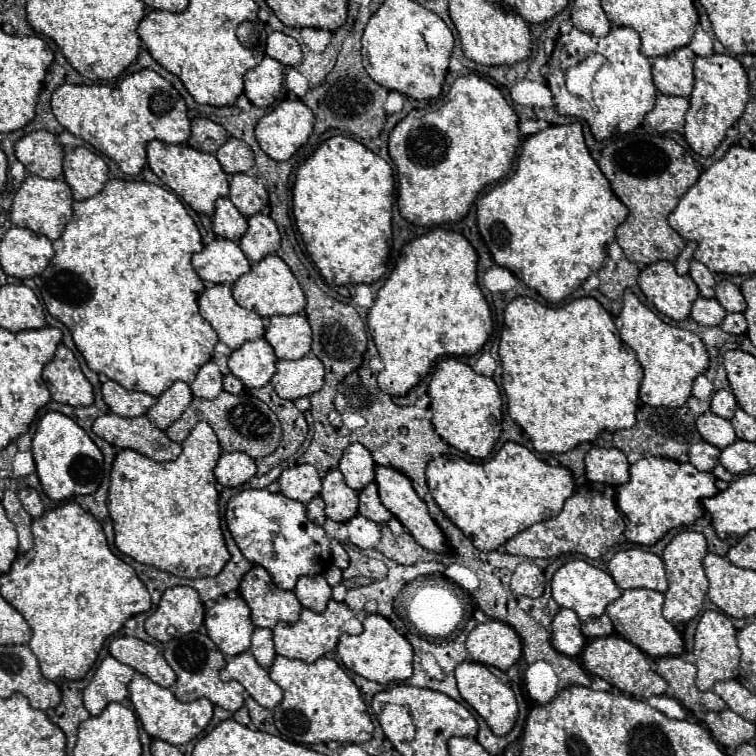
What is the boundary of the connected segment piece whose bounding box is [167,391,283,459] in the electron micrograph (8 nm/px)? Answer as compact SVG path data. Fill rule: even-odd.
M223 391L213 401L195 397L191 401L191 405L185 409L185 413L167 429L167 437L173 439L175 443L183 443L185 437L189 435L189 431L199 421L207 421L213 427L213 431L219 437L219 445L223 451L243 451L243 453L251 455L253 459L261 459L261 457L271 455L281 443L283 431L281 431L281 423L275 417L275 413L261 399L247 395L247 393L231 395L231 393Z

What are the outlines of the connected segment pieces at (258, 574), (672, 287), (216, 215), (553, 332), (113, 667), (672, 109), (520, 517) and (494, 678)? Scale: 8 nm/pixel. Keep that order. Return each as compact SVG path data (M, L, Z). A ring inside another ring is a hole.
M253 565L243 577L239 593L251 607L251 619L257 627L273 629L281 621L295 623L303 609L295 593L279 589L261 565Z
M671 261L645 267L637 281L649 303L675 321L685 319L691 313L693 301L699 297L695 281L689 275L677 275Z
M217 199L213 213L213 231L216 235L231 239L235 243L241 241L247 231L247 219L237 211L237 207L227 199Z
M531 297L513 299L505 309L499 357L507 411L523 427L539 453L565 453L579 443L595 441L603 431L613 433L635 425L643 369L635 351L621 341L611 313L597 299L581 297L561 307L543 305Z
M105 657L91 683L83 691L83 703L91 715L101 715L101 711L111 703L111 701L125 701L127 699L127 685L133 679L135 669L119 663L113 657Z
M657 95L657 105L647 113L645 121L659 133L677 131L685 125L685 111L689 109L689 99Z
M507 441L501 451L493 457L487 459L483 463L471 463L465 459L451 459L451 457L437 457L433 461L429 461L427 465L427 483L431 489L433 499L437 501L437 505L441 507L441 511L467 535L471 537L473 545L479 551L495 551L501 545L505 545L513 535L521 533L523 529L541 523L543 519L551 519L555 515L559 515L559 511L563 509L563 503L567 497L571 497L575 493L575 481L569 469L557 465L549 465L541 459L537 459L527 447Z
M465 661L455 669L455 677L457 677L457 687L461 691L461 697L487 721L493 733L507 735L513 729L519 713L515 693L507 679L507 673L489 665Z

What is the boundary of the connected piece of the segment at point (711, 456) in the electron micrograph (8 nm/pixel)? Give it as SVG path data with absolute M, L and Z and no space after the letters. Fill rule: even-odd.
M699 441L699 443L691 445L691 449L689 449L689 463L693 467L697 467L699 471L713 471L713 467L719 461L719 455L721 455L721 451L715 445L711 445L707 441Z

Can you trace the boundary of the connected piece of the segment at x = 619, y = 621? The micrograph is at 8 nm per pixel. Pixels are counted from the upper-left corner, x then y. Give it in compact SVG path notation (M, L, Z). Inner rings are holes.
M627 589L623 595L607 605L607 615L615 627L615 631L637 645L649 657L665 657L665 655L681 655L683 653L683 639L677 629L663 619L663 595L653 589Z

